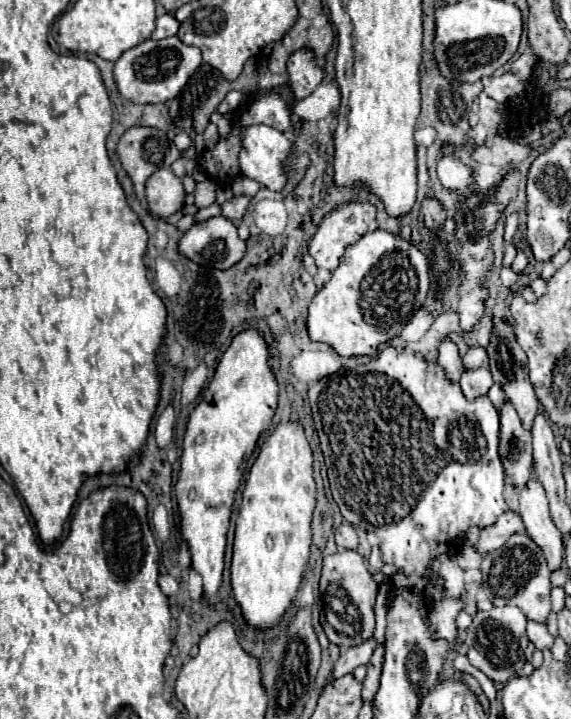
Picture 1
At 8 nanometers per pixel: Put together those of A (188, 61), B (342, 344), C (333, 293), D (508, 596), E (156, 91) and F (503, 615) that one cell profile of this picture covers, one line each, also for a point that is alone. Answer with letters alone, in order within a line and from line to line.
A E
B C
D
F

